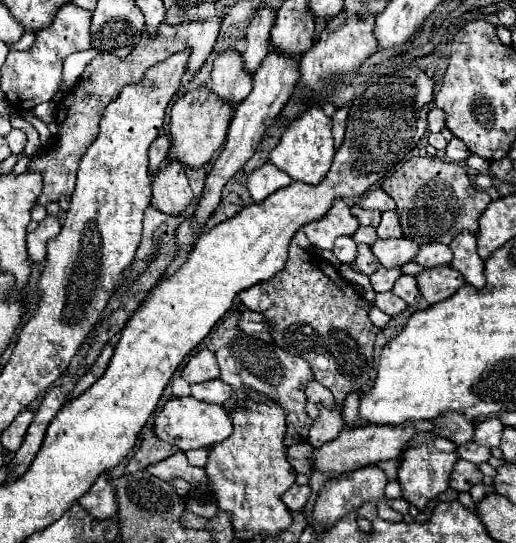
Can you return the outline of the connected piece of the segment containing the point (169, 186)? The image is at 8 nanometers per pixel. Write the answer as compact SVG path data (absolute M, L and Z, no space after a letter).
M169 163L159 169L159 173L151 181L153 197L151 207L167 213L167 215L181 215L195 199L189 179L179 163Z

